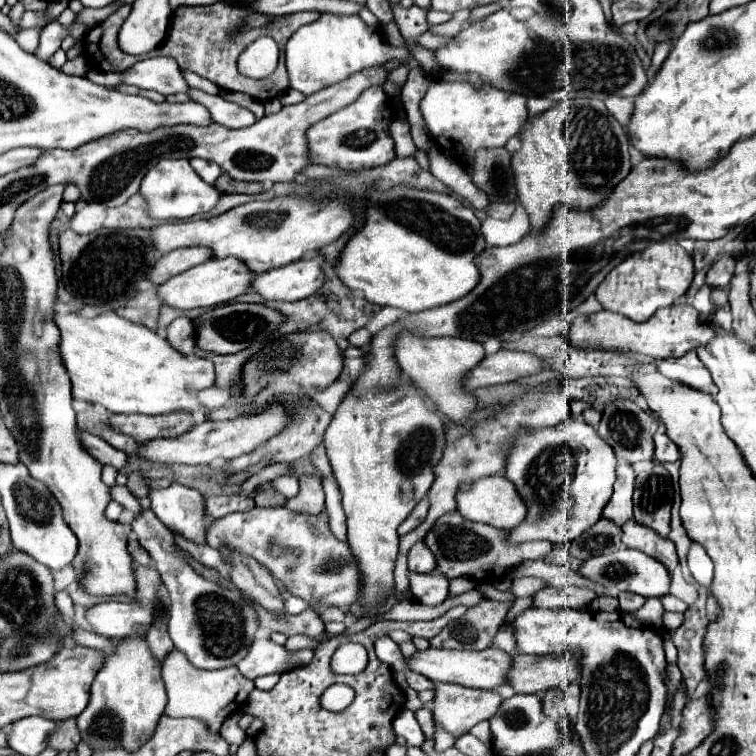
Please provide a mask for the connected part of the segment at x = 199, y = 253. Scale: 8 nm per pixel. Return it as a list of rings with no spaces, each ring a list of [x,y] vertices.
[[[184,247],[184,249],[176,249],[172,253],[162,255],[156,265],[150,271],[150,281],[154,285],[162,285],[164,281],[168,281],[170,277],[188,271],[190,267],[196,267],[204,261],[208,261],[212,257],[212,253],[208,253],[208,249],[200,249],[200,247]]]

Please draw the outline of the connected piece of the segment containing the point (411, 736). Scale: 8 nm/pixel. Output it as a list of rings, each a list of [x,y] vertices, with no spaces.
[[[404,709],[396,715],[394,733],[404,737],[414,747],[420,747],[424,743],[424,733],[422,733],[422,729],[420,729],[420,725],[418,725],[418,721],[410,709]]]

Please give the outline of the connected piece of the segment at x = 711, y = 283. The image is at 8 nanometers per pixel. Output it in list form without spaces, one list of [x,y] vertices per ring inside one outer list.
[[[724,257],[720,259],[718,263],[714,263],[710,267],[710,271],[706,273],[706,279],[704,283],[710,287],[710,289],[722,289],[730,283],[734,275],[734,259],[732,257]]]

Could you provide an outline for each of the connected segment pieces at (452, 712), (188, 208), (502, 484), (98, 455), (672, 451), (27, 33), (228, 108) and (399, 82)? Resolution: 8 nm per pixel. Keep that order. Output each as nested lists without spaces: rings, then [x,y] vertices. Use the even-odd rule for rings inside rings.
[[[436,683],[432,715],[436,725],[440,725],[452,737],[460,737],[468,733],[476,723],[490,719],[500,703],[502,697],[496,691]]]
[[[164,159],[148,171],[140,185],[140,195],[146,199],[146,213],[152,219],[188,219],[200,213],[208,213],[220,199],[220,191],[214,185],[204,183],[190,167],[188,159]]]
[[[492,475],[492,477],[480,479],[472,485],[462,485],[456,501],[458,501],[458,511],[466,519],[480,521],[480,523],[492,525],[496,529],[514,529],[516,525],[520,525],[520,521],[524,521],[526,511],[528,511],[522,497],[516,493],[516,487],[512,485],[512,481],[508,481],[502,475]]]
[[[82,433],[80,439],[82,439],[84,447],[88,449],[88,453],[90,453],[94,459],[98,459],[102,465],[112,465],[112,467],[116,467],[116,469],[126,467],[128,455],[126,455],[124,451],[114,449],[114,447],[108,445],[104,439],[100,439],[100,437],[96,437],[96,435],[90,435],[90,433]]]
[[[656,433],[654,437],[654,459],[660,461],[660,463],[666,463],[666,461],[676,461],[680,459],[680,451],[678,447],[664,435],[664,433]]]
[[[42,25],[40,27],[30,27],[30,29],[22,29],[18,35],[16,35],[16,41],[22,49],[26,49],[28,53],[34,53],[34,49],[38,47],[38,39],[40,39],[40,31],[42,31]]]
[[[194,87],[188,89],[188,95],[190,95],[190,99],[198,101],[200,105],[204,105],[210,111],[212,121],[216,121],[228,129],[250,127],[256,121],[254,113],[250,113],[250,109],[234,105],[234,103],[222,99],[220,95],[210,95],[210,93],[204,93],[204,91],[194,89]]]
[[[400,65],[388,75],[387,79],[395,83],[399,88],[402,88],[407,80],[409,70],[410,68],[408,68],[407,66]]]

